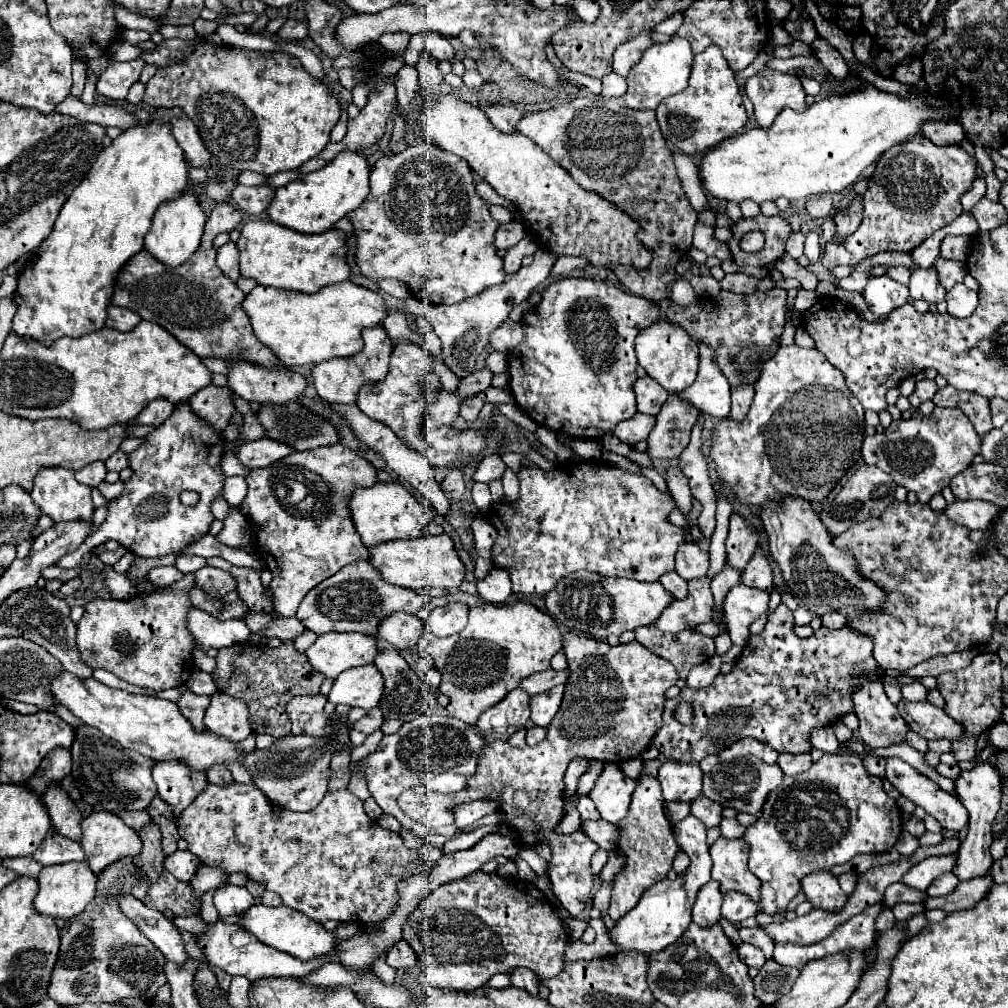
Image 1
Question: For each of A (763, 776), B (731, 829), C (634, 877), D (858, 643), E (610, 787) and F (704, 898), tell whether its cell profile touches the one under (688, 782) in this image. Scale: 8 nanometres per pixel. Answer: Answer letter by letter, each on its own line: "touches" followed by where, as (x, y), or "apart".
A: touches (702, 784)
B: apart
C: touches (660, 790)
D: touches (682, 761)
E: apart
F: apart

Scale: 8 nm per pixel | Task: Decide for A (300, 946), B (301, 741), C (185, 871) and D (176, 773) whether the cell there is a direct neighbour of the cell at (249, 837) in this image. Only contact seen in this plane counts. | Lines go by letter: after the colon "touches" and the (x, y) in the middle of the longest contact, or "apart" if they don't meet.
A: touches (302, 913)
B: touches (282, 806)
C: touches (194, 854)
D: touches (193, 800)

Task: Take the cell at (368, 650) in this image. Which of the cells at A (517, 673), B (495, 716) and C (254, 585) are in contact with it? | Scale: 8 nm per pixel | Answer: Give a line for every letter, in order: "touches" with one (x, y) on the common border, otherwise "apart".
A: apart
B: apart
C: apart

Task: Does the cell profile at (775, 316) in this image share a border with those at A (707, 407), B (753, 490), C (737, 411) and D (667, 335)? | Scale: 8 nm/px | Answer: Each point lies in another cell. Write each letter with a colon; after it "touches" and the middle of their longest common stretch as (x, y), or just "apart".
A: touches (715, 363)
B: touches (764, 363)
C: touches (741, 386)
D: touches (684, 329)

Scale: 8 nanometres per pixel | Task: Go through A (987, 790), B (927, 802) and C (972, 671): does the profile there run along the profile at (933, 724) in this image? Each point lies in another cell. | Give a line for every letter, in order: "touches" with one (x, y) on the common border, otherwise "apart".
A: apart
B: apart
C: touches (954, 721)

